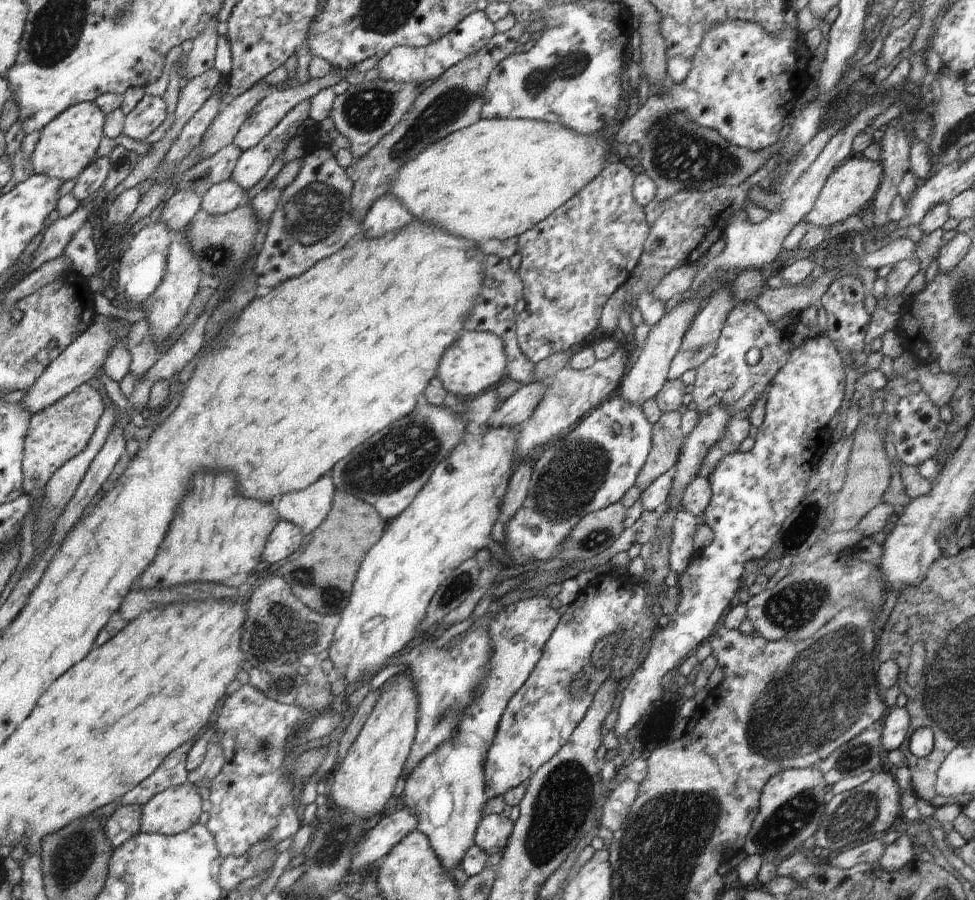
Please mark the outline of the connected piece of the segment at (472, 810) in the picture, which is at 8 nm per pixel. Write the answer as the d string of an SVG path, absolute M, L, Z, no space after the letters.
M517 595L510 605L501 607L493 613L494 618L488 630L493 656L490 660L489 672L477 689L477 698L467 709L453 738L445 741L435 752L420 761L408 778L400 784L398 792L403 798L404 806L410 808L418 818L417 830L428 836L431 848L440 859L444 872L450 873L451 880L454 879L455 868L460 866L466 852L475 845L475 832L482 820L487 802L483 774L486 754L494 741L498 724L512 696L522 688L540 661L544 645L560 620L560 614L550 607L550 602L551 600L546 596L532 596L526 599Z

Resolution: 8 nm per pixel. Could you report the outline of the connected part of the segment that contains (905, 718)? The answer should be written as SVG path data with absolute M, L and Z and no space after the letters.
M906 707L892 708L883 719L882 725L881 743L884 754L902 748L911 732L910 715Z

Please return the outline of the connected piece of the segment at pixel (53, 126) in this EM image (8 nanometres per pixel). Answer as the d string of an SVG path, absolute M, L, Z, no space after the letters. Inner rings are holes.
M81 102L67 108L40 132L31 156L34 175L44 175L56 180L76 178L96 157L96 151L103 139L105 114L94 102Z

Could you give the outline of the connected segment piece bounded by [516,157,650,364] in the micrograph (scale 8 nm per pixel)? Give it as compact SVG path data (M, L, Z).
M617 157L609 163L604 170L590 184L587 184L580 190L576 196L573 196L568 202L565 202L560 208L557 208L554 212L550 213L544 220L541 220L526 232L523 232L518 239L516 253L520 254L522 260L520 262L517 273L520 275L524 290L523 299L525 300L525 309L517 315L517 341L522 354L530 360L530 362L540 362L548 356L558 354L559 352L568 352L572 346L578 346L581 342L589 341L592 336L599 329L599 320L606 304L606 301L616 292L617 288L620 288L632 274L634 268L636 268L638 261L641 258L641 254L644 250L644 243L648 238L650 232L650 226L646 222L644 207L634 200L633 196L633 182L636 174L628 166L624 165L622 159Z

